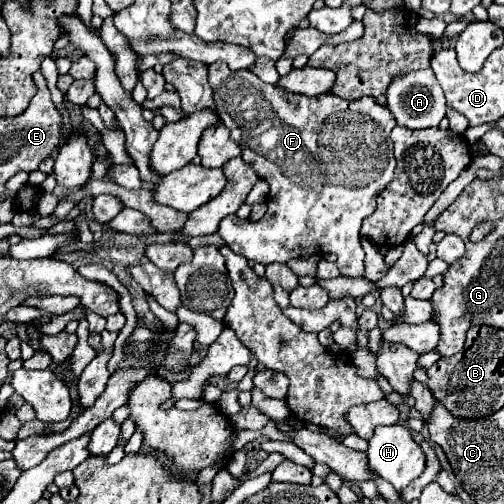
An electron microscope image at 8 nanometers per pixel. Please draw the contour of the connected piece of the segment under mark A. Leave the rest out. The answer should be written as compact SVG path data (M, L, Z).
M420 69L420 71L412 71L404 77L396 77L396 81L392 81L392 85L388 87L388 97L390 97L388 109L392 111L392 115L400 127L408 127L408 129L438 127L438 123L446 117L444 93L442 93L432 69Z

